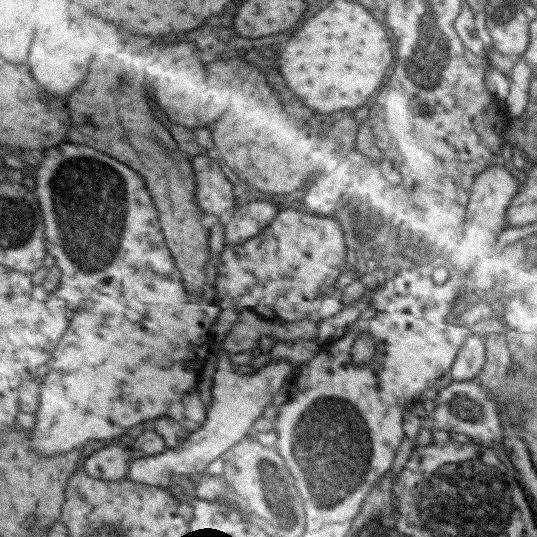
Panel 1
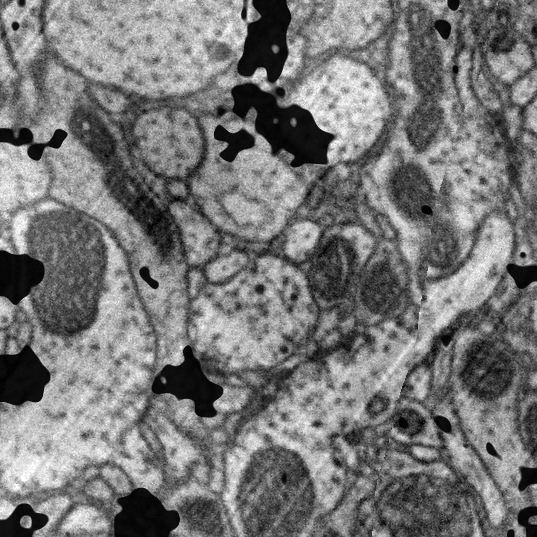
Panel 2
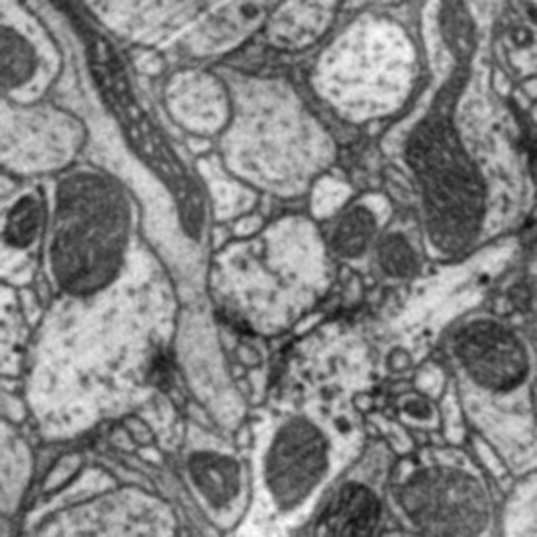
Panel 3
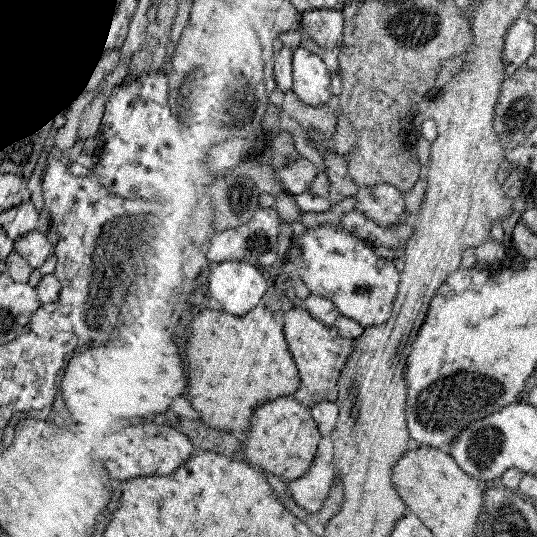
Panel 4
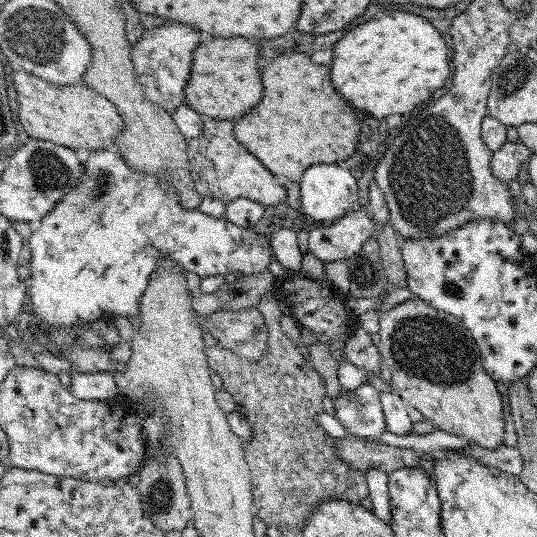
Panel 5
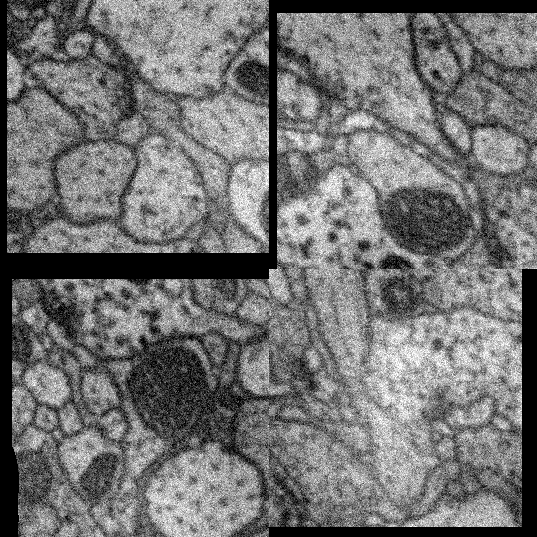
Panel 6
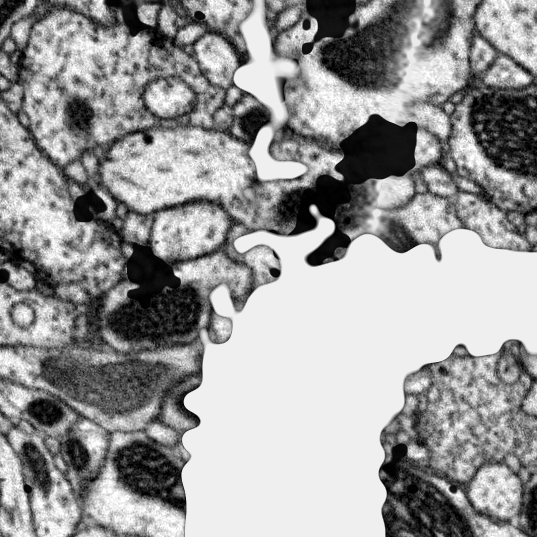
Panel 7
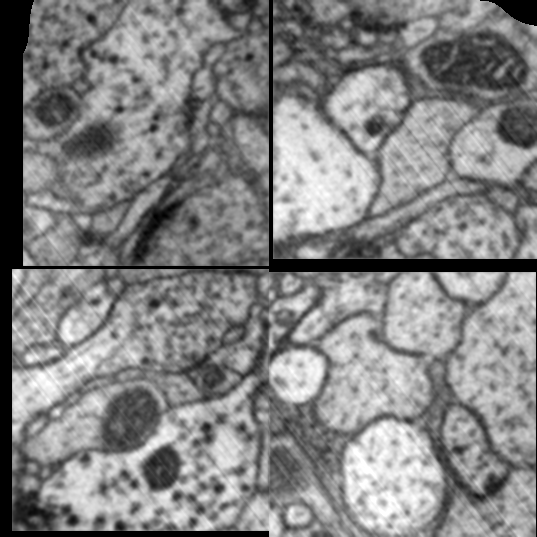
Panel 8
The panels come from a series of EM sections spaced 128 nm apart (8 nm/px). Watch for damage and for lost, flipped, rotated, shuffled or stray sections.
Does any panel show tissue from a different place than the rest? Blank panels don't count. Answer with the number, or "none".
7

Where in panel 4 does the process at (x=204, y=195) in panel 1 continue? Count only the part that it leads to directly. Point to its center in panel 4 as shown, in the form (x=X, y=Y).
(x=319, y=352)

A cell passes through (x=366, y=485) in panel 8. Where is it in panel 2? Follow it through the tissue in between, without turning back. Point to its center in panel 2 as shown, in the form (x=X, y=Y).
(x=336, y=116)

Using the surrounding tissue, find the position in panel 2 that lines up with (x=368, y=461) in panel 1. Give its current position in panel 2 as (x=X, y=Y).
(x=314, y=505)

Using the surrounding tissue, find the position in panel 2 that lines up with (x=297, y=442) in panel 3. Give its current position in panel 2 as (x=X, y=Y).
(x=276, y=484)

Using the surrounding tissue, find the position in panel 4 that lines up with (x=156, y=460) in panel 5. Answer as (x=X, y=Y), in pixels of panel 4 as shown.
(x=515, y=131)

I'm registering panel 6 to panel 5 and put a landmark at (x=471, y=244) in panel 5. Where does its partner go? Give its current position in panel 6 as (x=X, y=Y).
(x=125, y=320)

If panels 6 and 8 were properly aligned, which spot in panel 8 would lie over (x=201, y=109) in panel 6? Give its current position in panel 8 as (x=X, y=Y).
(x=397, y=172)

